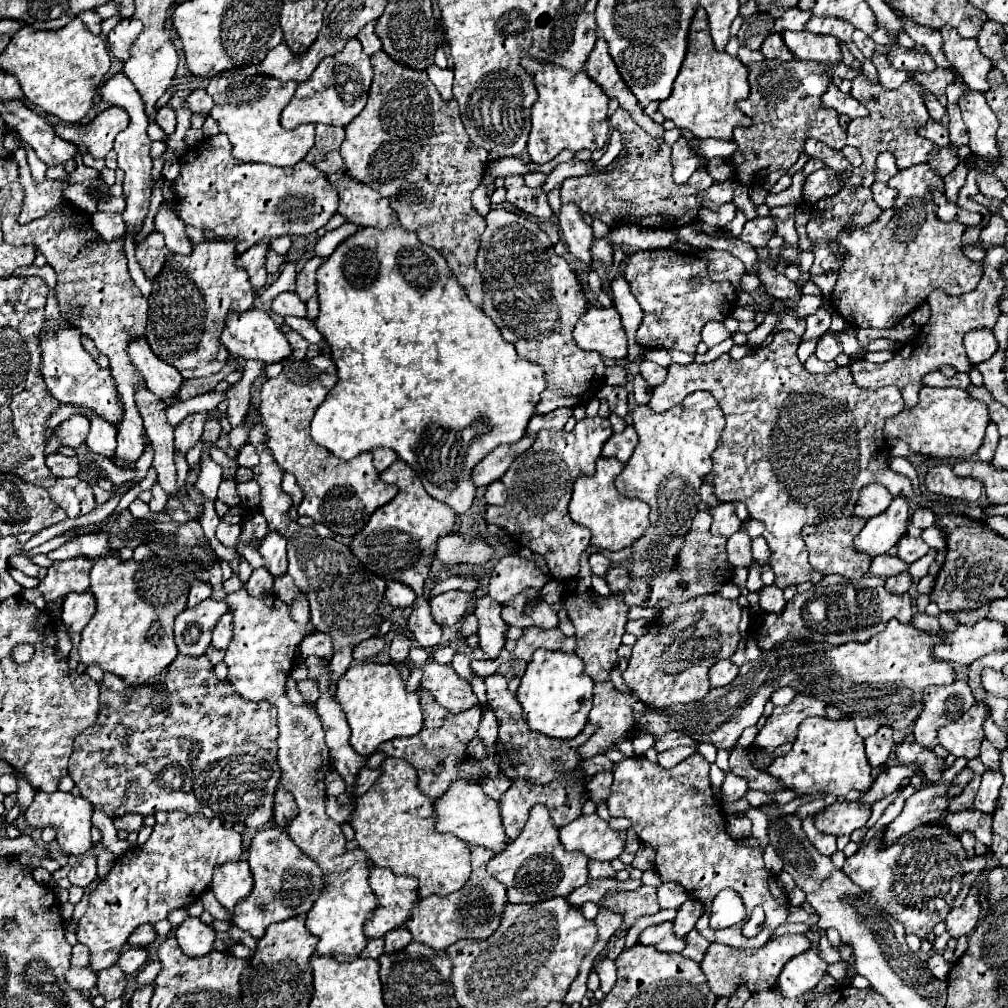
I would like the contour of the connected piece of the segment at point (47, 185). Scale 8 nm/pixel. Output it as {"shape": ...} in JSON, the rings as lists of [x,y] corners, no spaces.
{"shape":[[[18,148],[12,152],[14,160],[18,162],[18,176],[24,190],[24,202],[18,216],[20,224],[32,222],[40,216],[44,216],[50,208],[54,208],[62,200],[62,188],[68,186],[66,180],[44,180],[42,184],[36,184],[30,176],[30,168],[26,164],[26,150]]]}

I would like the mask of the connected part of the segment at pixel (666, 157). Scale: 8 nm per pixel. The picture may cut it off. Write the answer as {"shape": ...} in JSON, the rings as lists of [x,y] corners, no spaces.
{"shape":[[[620,108],[610,116],[610,124],[612,128],[618,128],[623,146],[628,150],[626,166],[614,168],[612,172],[566,178],[562,182],[562,200],[574,202],[576,206],[580,206],[582,212],[602,220],[610,228],[618,228],[622,224],[636,224],[644,228],[680,228],[694,222],[700,208],[696,202],[696,194],[714,184],[712,176],[704,168],[698,168],[690,182],[676,184],[672,180],[670,146],[662,138],[650,138],[650,134],[640,130],[630,114]]]}

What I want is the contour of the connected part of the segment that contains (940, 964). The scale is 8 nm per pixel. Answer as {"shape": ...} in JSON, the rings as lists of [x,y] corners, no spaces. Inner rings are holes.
{"shape":[[[932,954],[932,956],[926,960],[926,966],[928,966],[930,972],[932,972],[936,978],[940,978],[940,980],[946,980],[946,976],[948,976],[948,972],[950,972],[950,968],[952,968],[952,964],[942,958],[942,954]]]}

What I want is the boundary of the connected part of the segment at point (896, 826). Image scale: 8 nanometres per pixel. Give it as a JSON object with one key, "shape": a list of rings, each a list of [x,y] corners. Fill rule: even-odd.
{"shape":[[[948,784],[928,786],[928,788],[920,788],[918,792],[914,792],[906,800],[900,816],[884,828],[882,846],[894,844],[898,838],[908,834],[916,826],[938,822],[938,818],[946,812],[946,806],[948,806],[946,790],[948,790]]]}

